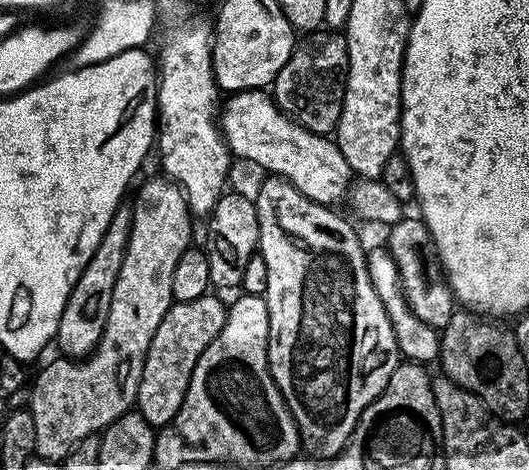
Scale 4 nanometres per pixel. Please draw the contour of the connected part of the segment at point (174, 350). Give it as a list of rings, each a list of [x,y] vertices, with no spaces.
[[[214,294],[193,298],[193,302],[172,303],[170,310],[161,318],[153,342],[145,354],[145,366],[141,370],[141,382],[135,395],[137,411],[152,428],[164,428],[181,410],[183,399],[187,397],[189,382],[201,354],[221,334],[225,326],[228,305],[222,304]]]

